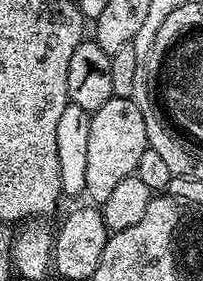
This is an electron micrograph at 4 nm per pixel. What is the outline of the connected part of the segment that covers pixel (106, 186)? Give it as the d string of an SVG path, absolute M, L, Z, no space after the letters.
M113 95L99 110L90 115L91 135L87 142L87 174L85 175L84 195L90 201L96 196L105 200L111 190L123 182L123 178L134 175L139 166L139 157L143 150L149 148L147 142L147 125L143 122L143 114L139 106L135 106L132 98Z

